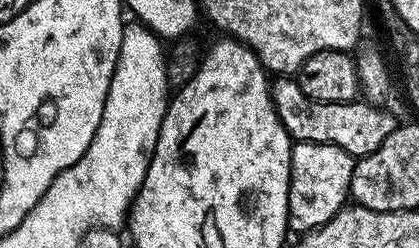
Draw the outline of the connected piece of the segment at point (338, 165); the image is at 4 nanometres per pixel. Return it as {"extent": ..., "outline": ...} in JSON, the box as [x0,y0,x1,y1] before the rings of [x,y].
{"extent":[287,142,356,232],"outline":[[[295,142],[291,147],[291,179],[289,180],[289,200],[287,201],[288,231],[310,232],[324,226],[333,215],[348,205],[351,193],[351,177],[356,159],[349,152],[328,142]]]}

